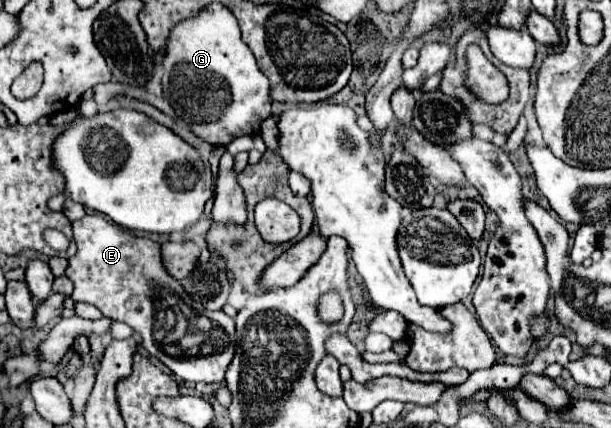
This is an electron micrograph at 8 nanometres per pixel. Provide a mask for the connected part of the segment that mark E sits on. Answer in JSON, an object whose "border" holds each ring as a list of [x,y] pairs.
{"border":[[[102,214],[85,215],[74,221],[72,231],[77,252],[76,256],[68,260],[66,276],[74,282],[74,292],[72,292],[74,302],[94,304],[104,316],[128,324],[134,332],[140,334],[142,346],[162,364],[166,364],[176,378],[186,382],[206,382],[206,384],[224,380],[224,368],[228,368],[236,350],[234,320],[226,316],[226,322],[222,322],[222,326],[208,320],[210,312],[204,314],[202,306],[196,304],[184,292],[182,284],[172,274],[168,274],[162,262],[158,242],[138,236],[130,230],[124,230]]]}

